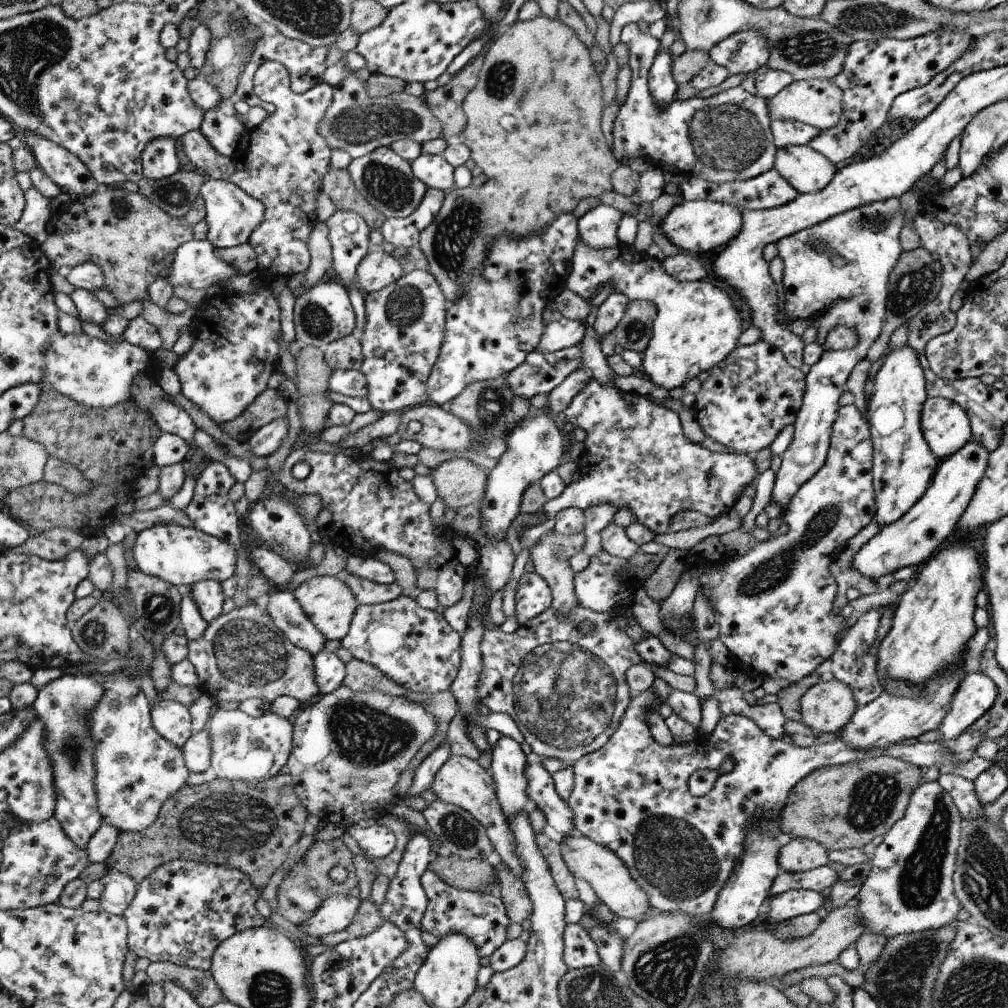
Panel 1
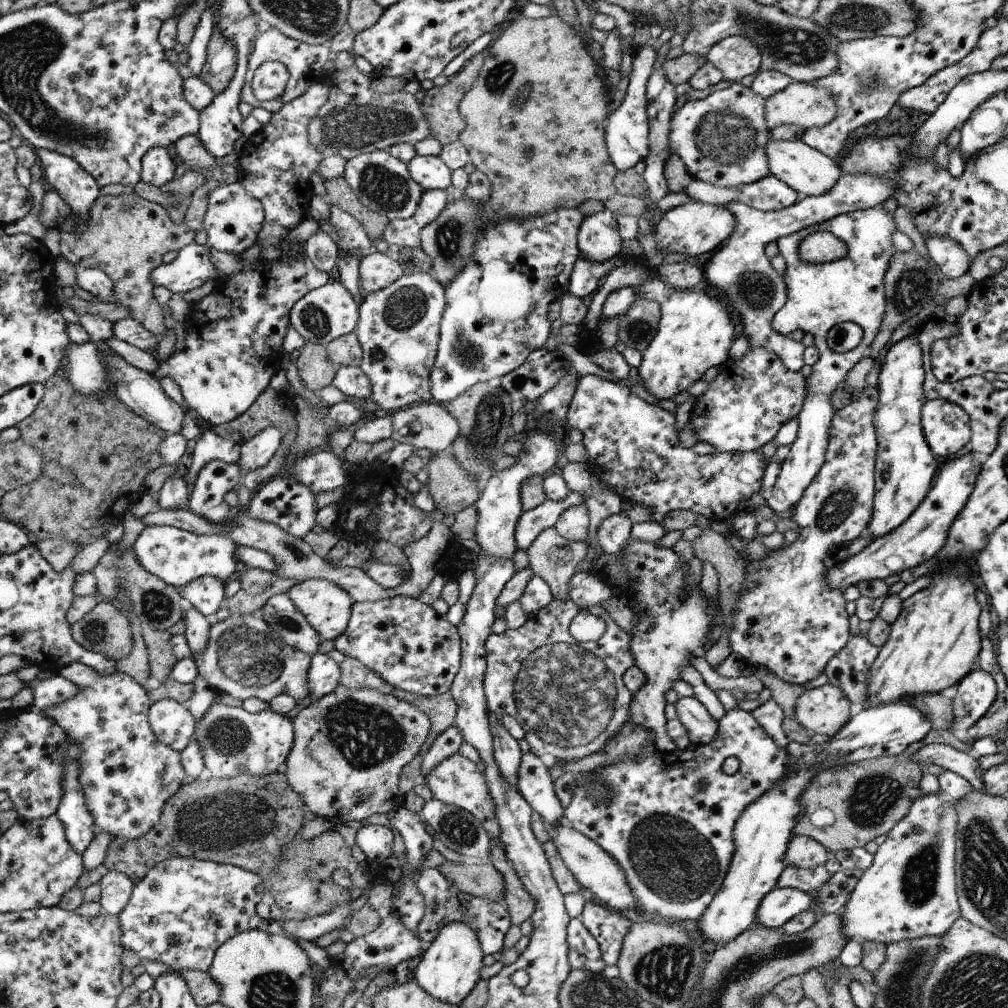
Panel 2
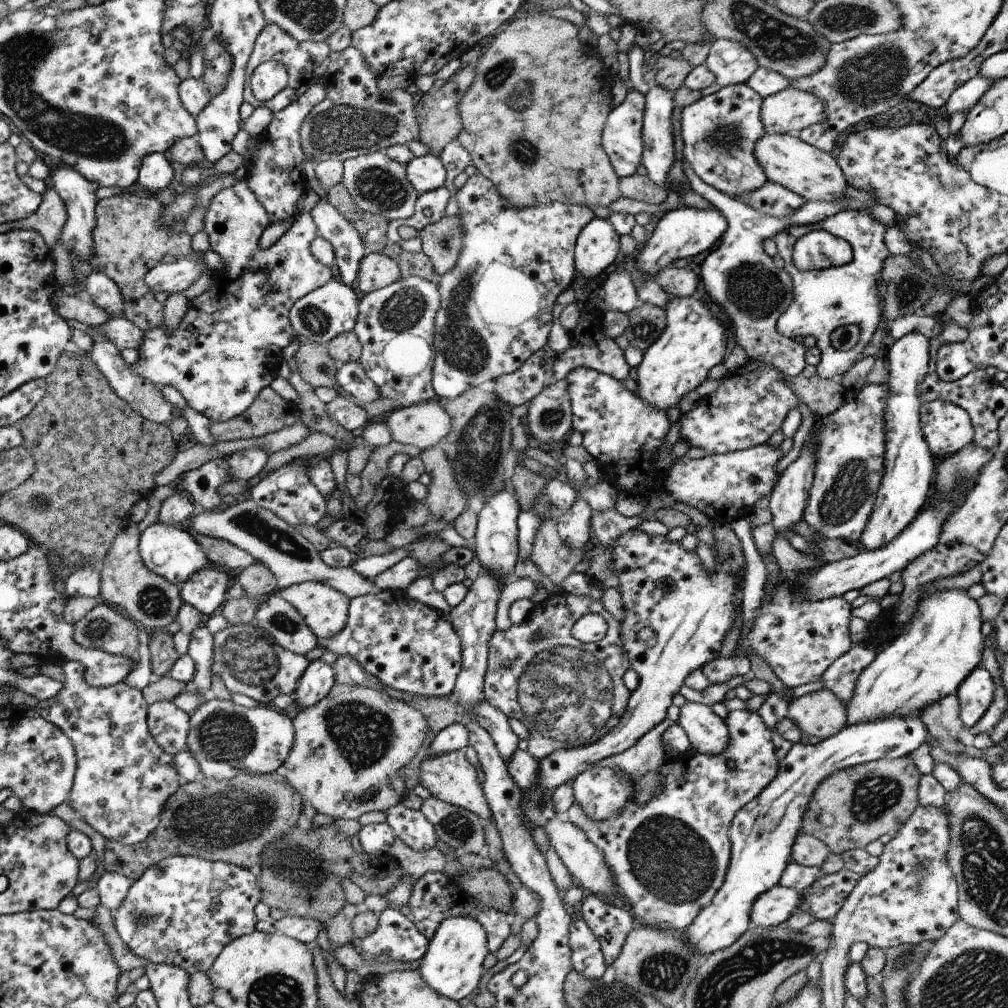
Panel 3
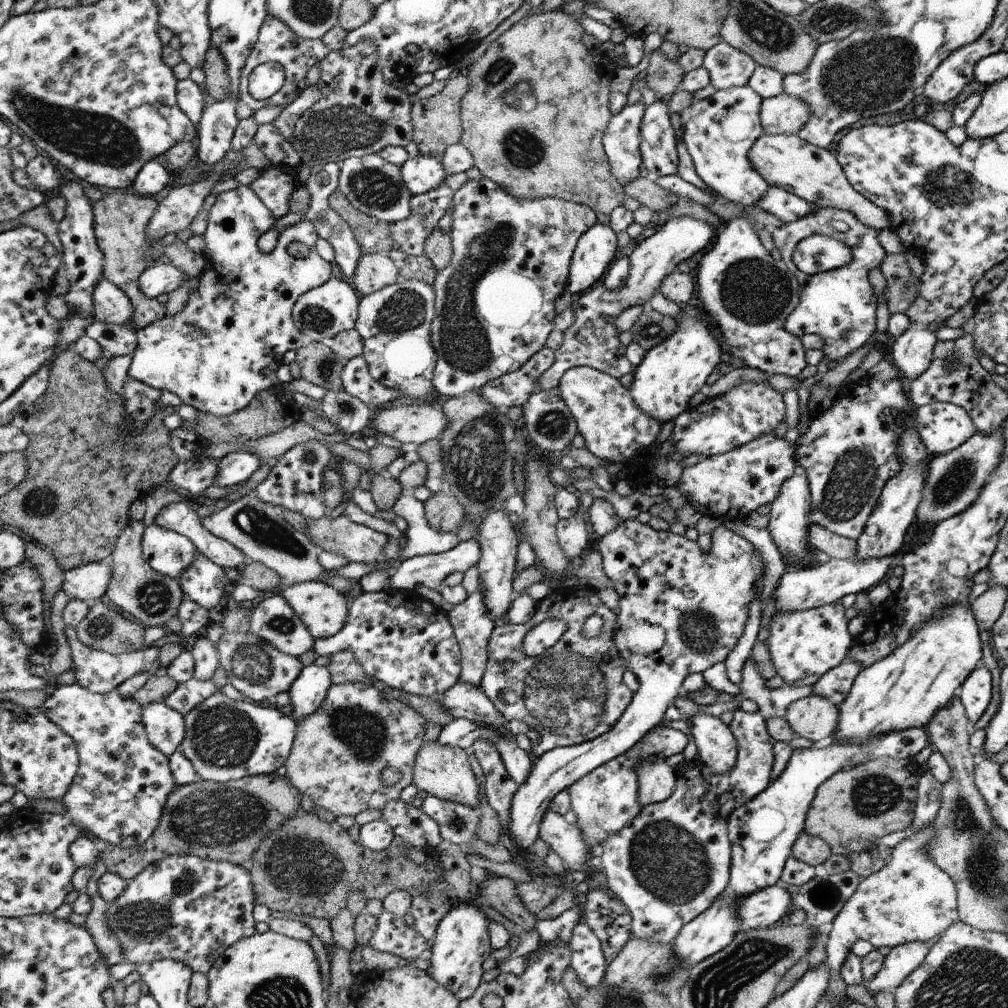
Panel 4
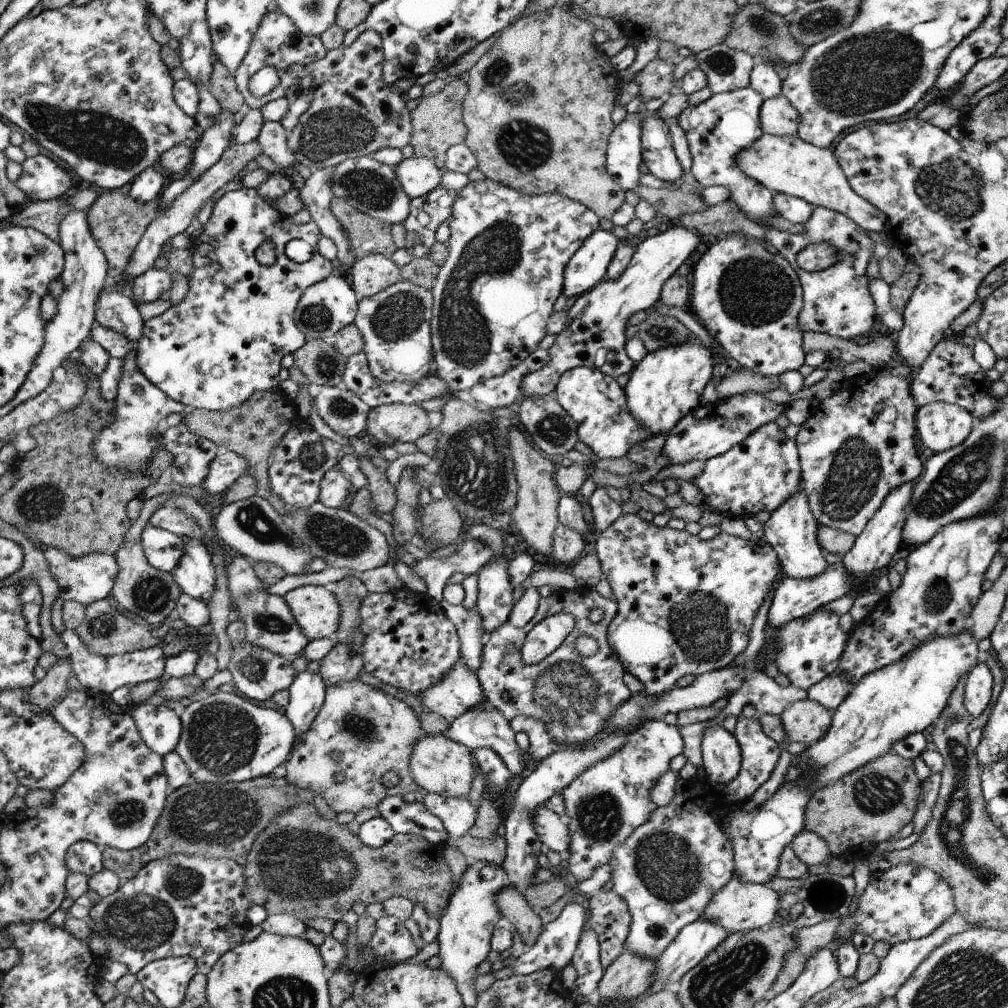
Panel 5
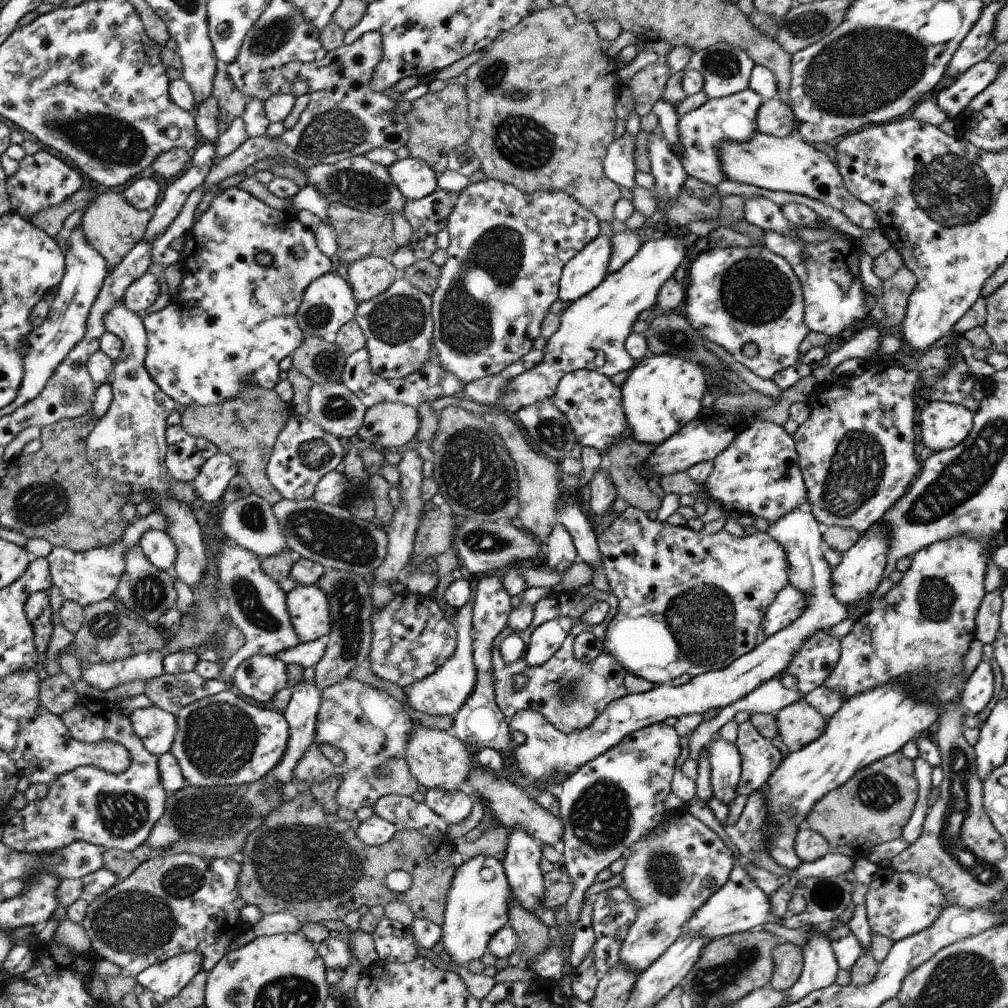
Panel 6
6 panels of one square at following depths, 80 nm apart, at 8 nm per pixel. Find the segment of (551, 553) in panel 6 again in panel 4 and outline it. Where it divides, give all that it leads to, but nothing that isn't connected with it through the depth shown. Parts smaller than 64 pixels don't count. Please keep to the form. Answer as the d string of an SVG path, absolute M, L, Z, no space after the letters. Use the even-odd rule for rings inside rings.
M589 492L578 494L578 497L579 511L569 519L559 519L557 524L559 545L570 560L580 556L584 548L588 546L588 530L586 530L584 511L589 510L594 499Z

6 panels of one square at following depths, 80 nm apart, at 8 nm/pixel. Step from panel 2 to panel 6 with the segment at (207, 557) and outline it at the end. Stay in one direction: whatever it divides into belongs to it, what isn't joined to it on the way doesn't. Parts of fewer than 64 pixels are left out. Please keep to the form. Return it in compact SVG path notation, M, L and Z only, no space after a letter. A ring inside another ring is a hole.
M147 530L139 538L139 545L146 558L160 571L174 566L178 556L178 548L168 533L161 530Z

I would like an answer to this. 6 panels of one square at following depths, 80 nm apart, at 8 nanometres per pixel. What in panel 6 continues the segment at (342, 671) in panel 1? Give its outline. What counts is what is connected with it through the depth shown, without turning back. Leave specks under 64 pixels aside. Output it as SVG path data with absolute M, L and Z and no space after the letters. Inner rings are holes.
M302 680L297 685L294 685L292 689L292 696L289 700L288 706L283 710L282 714L286 716L287 723L291 731L291 738L287 742L287 750L284 753L284 758L278 765L272 769L272 776L275 780L272 782L278 782L275 785L286 785L294 781L294 773L296 766L302 760L304 753L313 745L315 741L315 732L318 728L318 714L319 708L322 702L322 692L316 686L315 682L304 683Z

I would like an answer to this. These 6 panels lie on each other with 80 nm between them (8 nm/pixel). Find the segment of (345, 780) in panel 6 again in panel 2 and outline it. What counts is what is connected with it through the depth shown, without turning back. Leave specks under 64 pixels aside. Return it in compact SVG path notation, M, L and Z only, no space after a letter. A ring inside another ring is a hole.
M340 684L327 697L314 701L310 706L306 706L304 710L298 712L298 716L295 718L295 748L288 758L288 770L286 770L285 776L288 778L290 787L296 790L296 794L300 794L300 798L304 800L304 805L308 806L308 810L317 817L346 823L352 821L361 822L374 814L388 814L392 810L396 810L402 806L400 801L401 792L398 790L398 778L400 778L402 766L406 766L408 762L412 762L414 756L418 754L422 742L426 740L426 734L428 734L428 716L423 711L419 711L414 704L408 704L408 702L399 700L393 695L384 695L378 690L370 688L352 690Z

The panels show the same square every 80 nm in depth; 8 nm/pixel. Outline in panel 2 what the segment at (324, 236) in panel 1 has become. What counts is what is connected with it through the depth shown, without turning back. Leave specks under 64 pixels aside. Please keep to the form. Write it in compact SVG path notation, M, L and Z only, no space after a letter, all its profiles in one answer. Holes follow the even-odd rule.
M319 229L303 244L303 250L309 260L320 271L329 273L339 261L339 252L334 240Z

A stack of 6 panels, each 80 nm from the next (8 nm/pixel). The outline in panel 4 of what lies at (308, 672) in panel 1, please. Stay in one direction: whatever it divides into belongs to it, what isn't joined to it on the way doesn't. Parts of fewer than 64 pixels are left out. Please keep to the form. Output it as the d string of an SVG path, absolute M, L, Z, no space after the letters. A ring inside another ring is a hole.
M250 632L243 637L234 633L226 633L221 636L218 650L219 664L223 666L227 674L227 682L234 685L234 688L250 698L254 702L272 703L280 693L288 693L294 684L296 677L303 670L302 663L297 657L284 654L272 643Z

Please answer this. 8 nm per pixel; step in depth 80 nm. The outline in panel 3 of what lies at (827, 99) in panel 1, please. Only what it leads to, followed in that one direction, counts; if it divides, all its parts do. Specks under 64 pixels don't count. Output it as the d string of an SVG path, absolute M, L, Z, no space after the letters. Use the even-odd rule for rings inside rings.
M794 87L763 98L761 117L765 134L797 134L825 117L823 102Z

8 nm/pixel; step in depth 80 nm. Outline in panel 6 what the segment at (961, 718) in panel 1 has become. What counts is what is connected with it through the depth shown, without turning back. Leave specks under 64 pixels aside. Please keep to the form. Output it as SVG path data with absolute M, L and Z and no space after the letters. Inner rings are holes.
M982 660L969 676L960 698L960 704L967 713L979 713L988 706L994 696L995 678L989 662Z

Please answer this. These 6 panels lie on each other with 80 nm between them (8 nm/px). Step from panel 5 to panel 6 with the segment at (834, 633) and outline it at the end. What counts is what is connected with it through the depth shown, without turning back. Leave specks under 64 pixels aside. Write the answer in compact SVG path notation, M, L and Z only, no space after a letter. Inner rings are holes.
M821 630L811 636L785 670L798 678L796 689L803 696L823 685L838 664L841 640L829 632Z

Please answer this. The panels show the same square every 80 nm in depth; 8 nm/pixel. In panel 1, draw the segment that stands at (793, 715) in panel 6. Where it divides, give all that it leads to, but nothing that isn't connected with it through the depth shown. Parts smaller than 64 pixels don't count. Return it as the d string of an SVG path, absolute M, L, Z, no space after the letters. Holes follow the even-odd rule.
M835 679L812 686L800 700L801 722L814 732L836 734L857 710L852 690Z

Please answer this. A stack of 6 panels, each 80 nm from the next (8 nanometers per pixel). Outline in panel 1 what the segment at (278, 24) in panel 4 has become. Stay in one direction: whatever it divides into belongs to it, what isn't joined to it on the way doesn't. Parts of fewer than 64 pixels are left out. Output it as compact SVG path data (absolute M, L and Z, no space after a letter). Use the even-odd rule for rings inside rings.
M277 33L274 36L264 36L258 40L254 52L249 58L249 62L245 64L242 76L239 78L239 86L235 92L234 98L243 100L250 107L261 107L267 113L272 113L275 108L272 103L262 101L255 94L255 74L259 71L260 66L268 61L280 62L289 72L293 92L296 94L306 93L318 84L323 83L323 76L329 71L326 65L329 48L316 47L305 44L304 42L287 38L286 35Z

